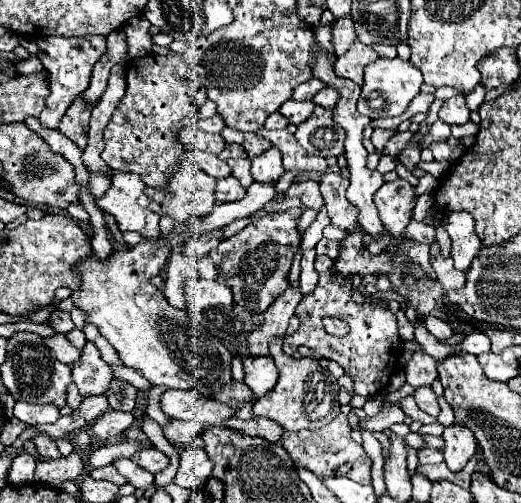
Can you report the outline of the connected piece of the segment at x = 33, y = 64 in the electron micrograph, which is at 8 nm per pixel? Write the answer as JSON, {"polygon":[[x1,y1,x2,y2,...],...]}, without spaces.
{"polygon":[[32,57,32,59,16,63,16,69,18,69,18,73,26,73,26,75,28,73,42,73,44,71,44,67,42,67,42,63,40,63,38,57]]}

